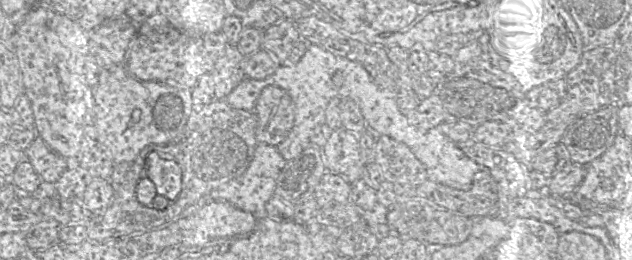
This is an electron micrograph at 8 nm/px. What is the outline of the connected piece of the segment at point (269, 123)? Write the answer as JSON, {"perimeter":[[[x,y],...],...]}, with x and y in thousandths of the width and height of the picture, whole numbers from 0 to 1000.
{"perimeter":[[[435,327],[416,338],[402,431],[407,446],[403,515],[408,550],[438,562],[465,481],[465,396],[449,342]]]}

